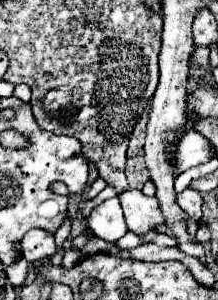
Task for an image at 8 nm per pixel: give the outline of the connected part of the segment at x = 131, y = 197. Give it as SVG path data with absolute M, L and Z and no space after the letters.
M141 190L123 192L119 196L119 202L125 212L125 220L127 220L129 230L137 236L145 236L147 232L165 224L159 200L145 196Z

